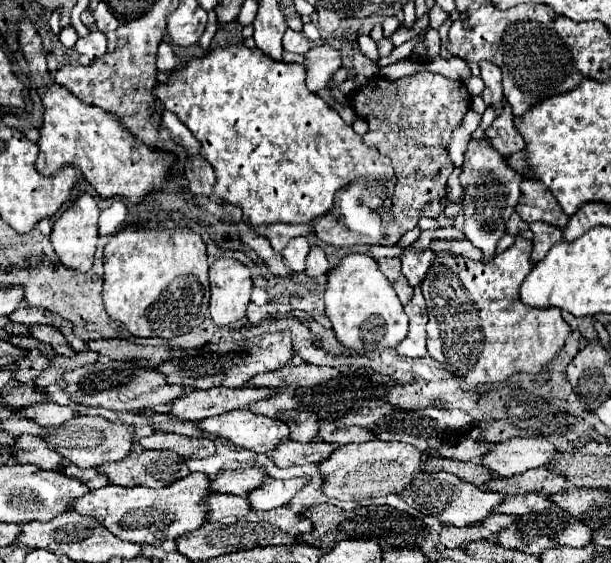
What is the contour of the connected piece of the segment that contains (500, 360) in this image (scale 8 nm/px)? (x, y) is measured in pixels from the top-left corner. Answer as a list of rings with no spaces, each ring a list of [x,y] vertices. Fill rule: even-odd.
[[[519,237],[511,249],[495,255],[495,259],[489,263],[449,257],[449,269],[457,273],[461,289],[473,297],[477,317],[481,317],[481,333],[485,333],[485,341],[481,341],[481,357],[473,361],[473,369],[469,369],[469,373],[463,377],[473,389],[499,385],[515,373],[541,373],[541,369],[563,349],[571,333],[571,327],[561,317],[559,309],[535,309],[519,301],[517,289],[533,267],[529,257],[531,249],[533,243]]]

